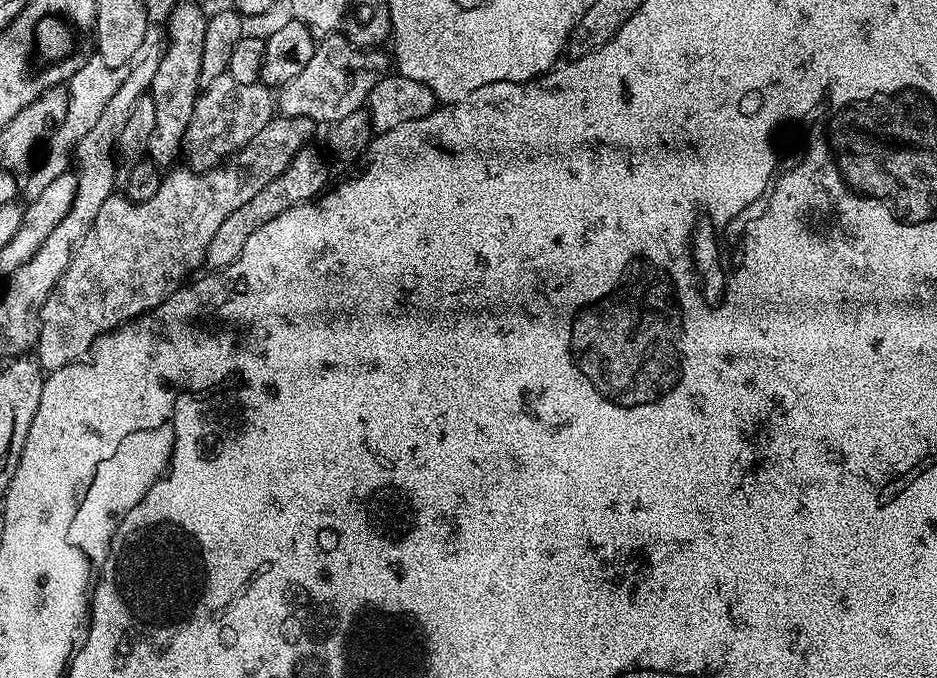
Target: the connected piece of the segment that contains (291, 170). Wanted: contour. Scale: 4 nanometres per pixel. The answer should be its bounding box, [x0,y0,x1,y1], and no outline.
[206,150,329,269]

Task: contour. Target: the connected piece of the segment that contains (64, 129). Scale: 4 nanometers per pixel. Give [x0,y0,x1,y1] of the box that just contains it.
[22,58,127,200]

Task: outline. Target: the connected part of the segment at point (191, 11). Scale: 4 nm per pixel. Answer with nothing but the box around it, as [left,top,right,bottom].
[148,3,208,166]

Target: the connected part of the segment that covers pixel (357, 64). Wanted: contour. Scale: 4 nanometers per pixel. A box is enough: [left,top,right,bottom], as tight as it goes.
[278,34,389,126]

